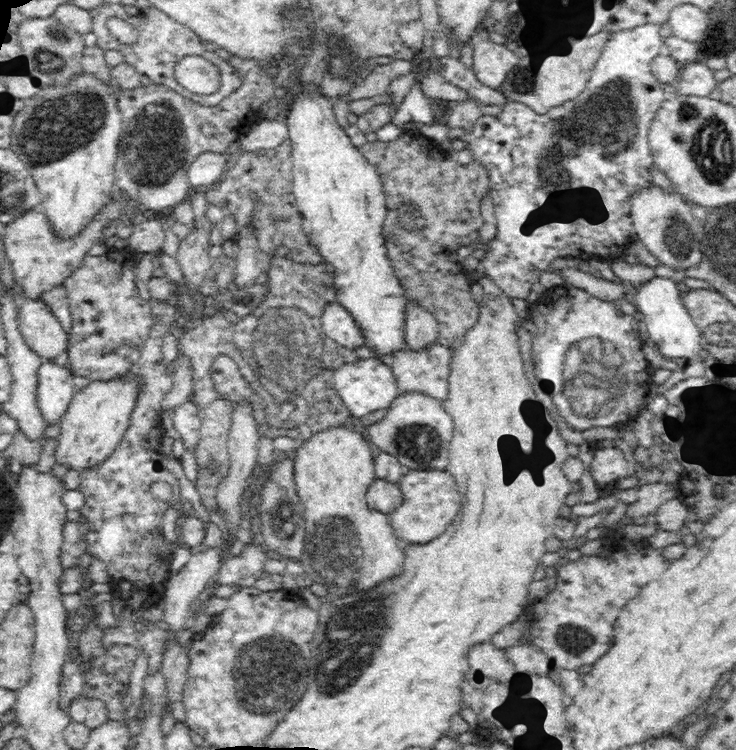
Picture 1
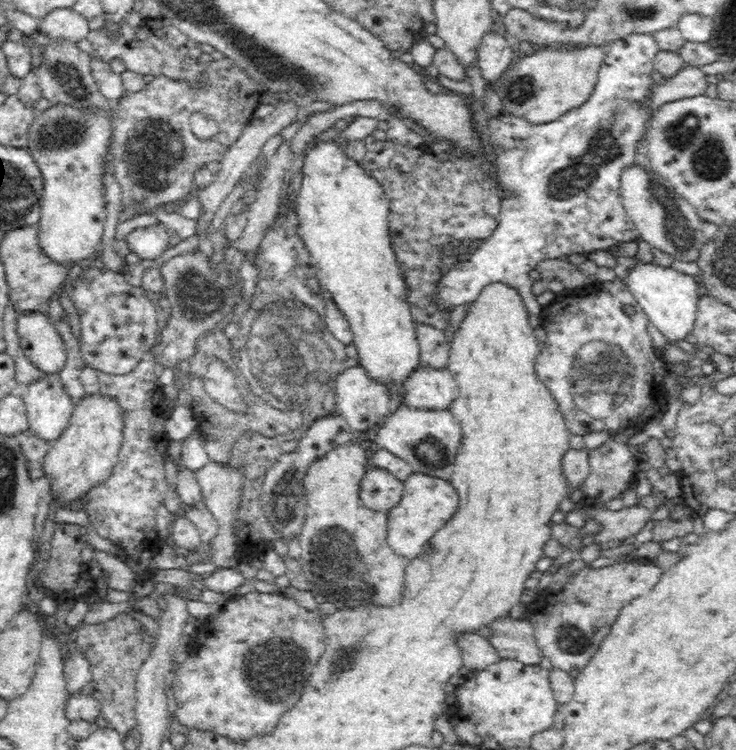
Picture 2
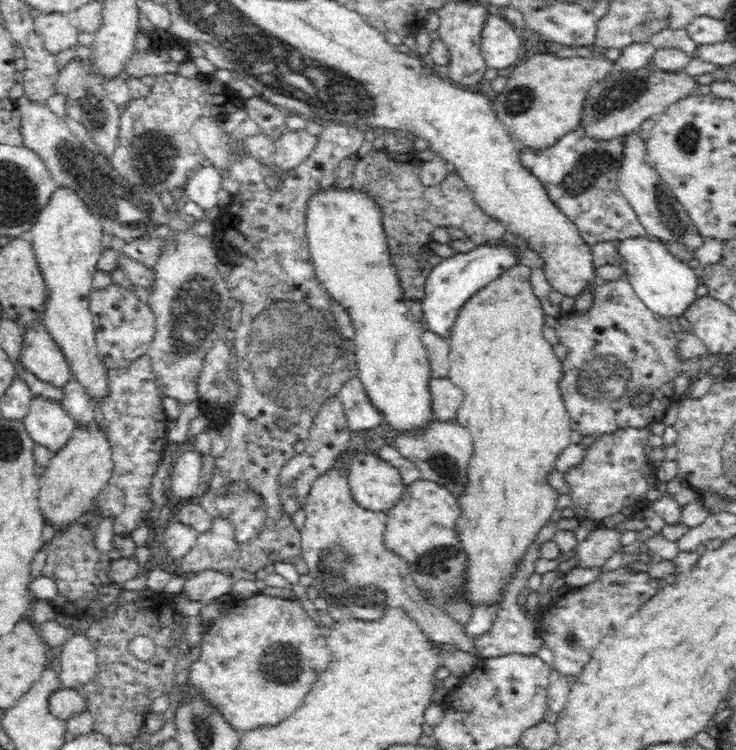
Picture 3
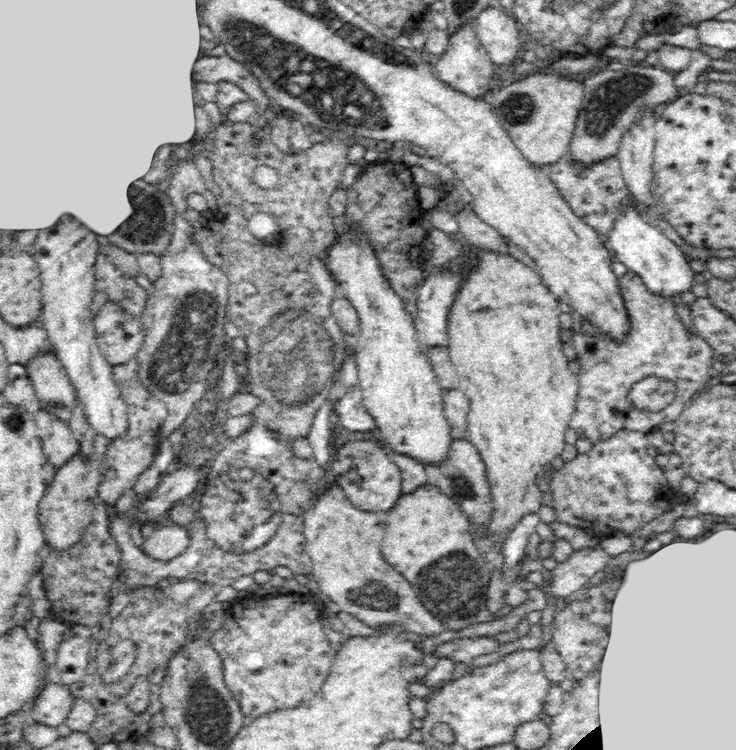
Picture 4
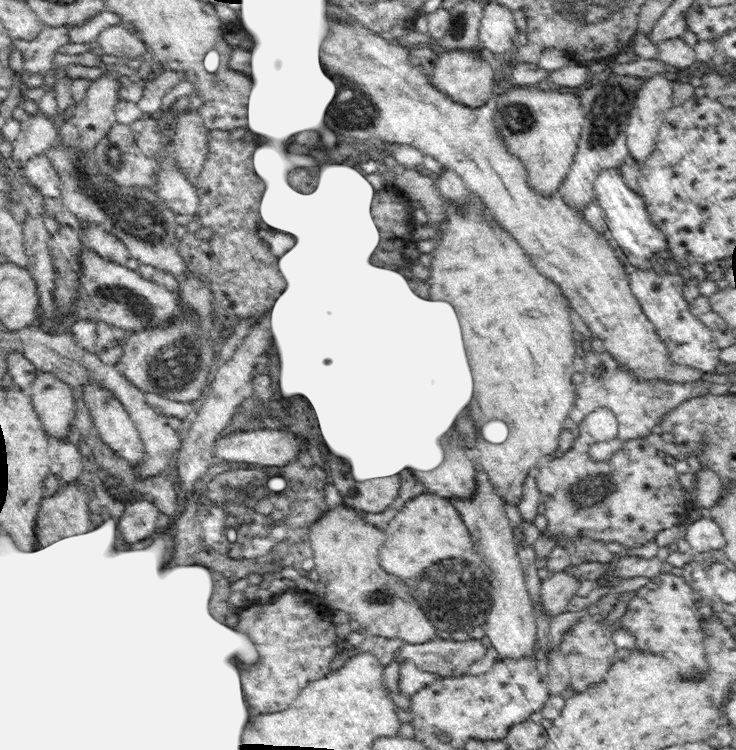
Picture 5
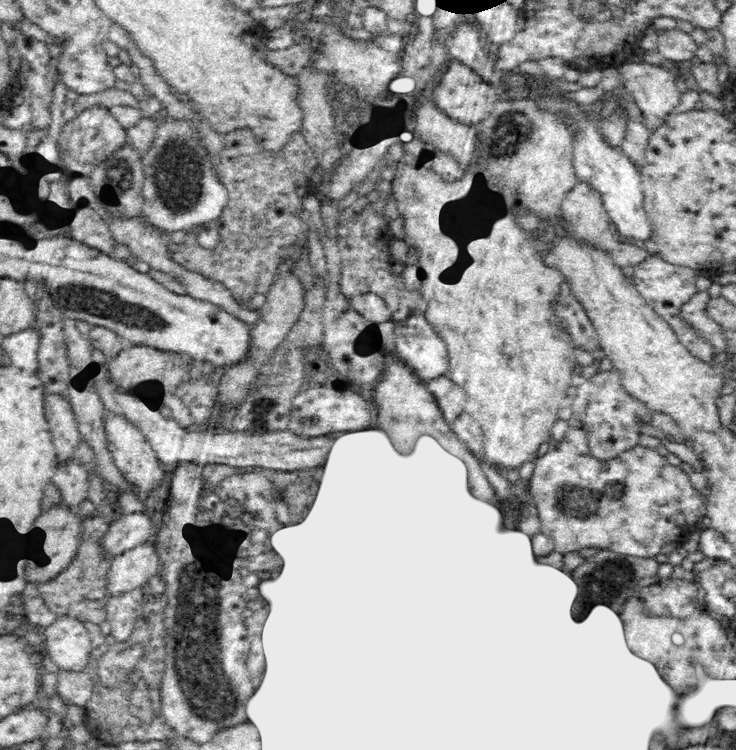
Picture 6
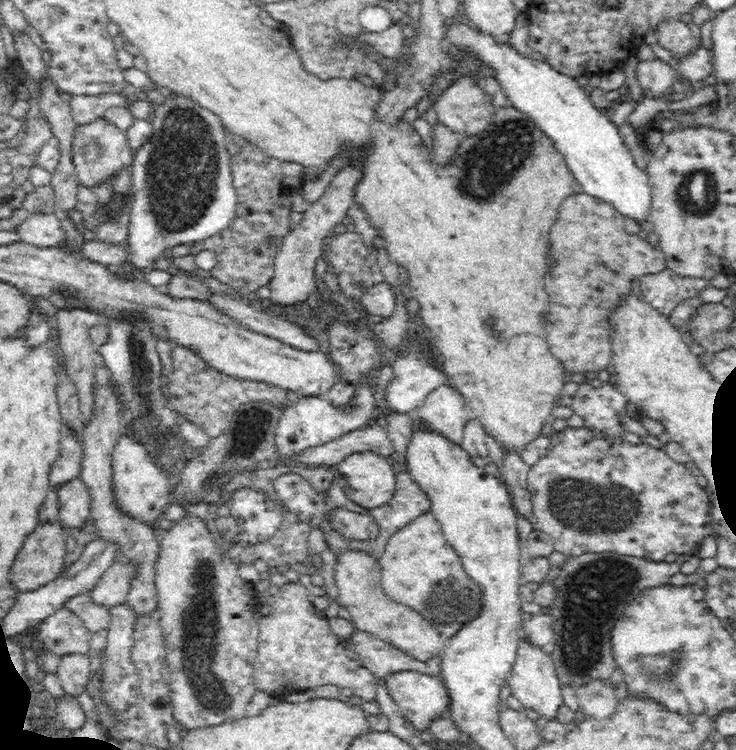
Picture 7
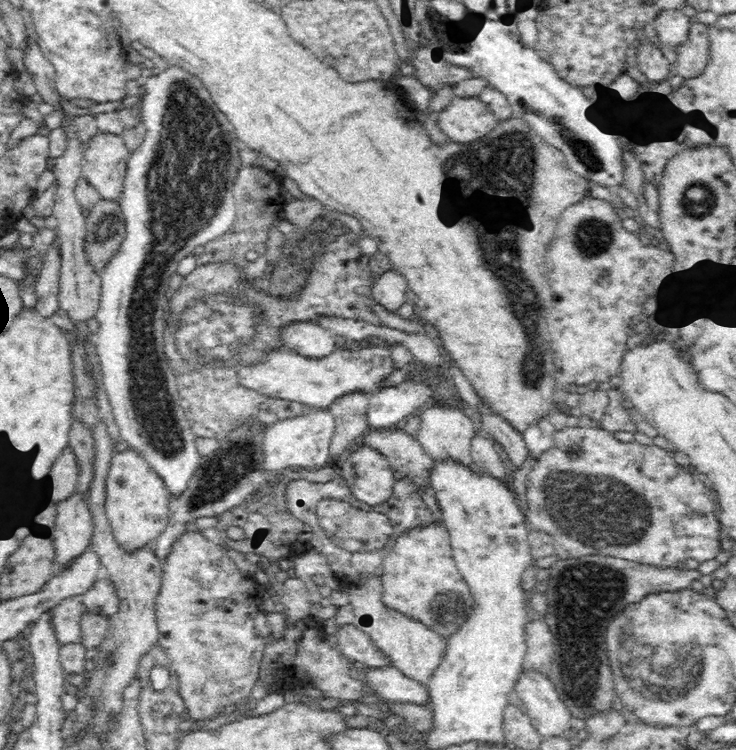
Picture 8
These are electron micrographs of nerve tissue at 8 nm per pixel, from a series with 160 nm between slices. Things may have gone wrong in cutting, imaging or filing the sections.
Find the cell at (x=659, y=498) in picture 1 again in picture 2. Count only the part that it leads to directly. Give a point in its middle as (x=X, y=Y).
(x=619, y=525)

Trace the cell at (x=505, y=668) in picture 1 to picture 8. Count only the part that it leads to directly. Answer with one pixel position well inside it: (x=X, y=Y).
(x=416, y=650)

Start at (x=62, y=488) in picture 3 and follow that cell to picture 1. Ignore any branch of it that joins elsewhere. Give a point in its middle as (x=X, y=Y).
(x=96, y=423)

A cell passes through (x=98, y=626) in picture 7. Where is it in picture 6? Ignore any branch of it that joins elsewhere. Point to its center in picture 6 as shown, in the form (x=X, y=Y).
(x=79, y=591)

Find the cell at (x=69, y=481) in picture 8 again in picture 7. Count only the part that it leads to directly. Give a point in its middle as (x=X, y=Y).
(x=68, y=467)

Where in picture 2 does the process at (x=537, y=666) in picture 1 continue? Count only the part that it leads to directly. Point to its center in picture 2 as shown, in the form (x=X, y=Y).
(x=512, y=639)

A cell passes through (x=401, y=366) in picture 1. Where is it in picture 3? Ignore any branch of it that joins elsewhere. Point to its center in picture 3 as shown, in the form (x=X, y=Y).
(x=447, y=398)

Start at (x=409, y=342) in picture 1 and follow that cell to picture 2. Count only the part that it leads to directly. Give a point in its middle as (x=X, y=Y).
(x=435, y=348)

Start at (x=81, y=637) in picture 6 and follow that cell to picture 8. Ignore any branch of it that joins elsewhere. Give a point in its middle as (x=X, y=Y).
(x=67, y=616)

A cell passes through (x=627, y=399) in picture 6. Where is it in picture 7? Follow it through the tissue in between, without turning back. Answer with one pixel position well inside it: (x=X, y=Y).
(x=600, y=408)

